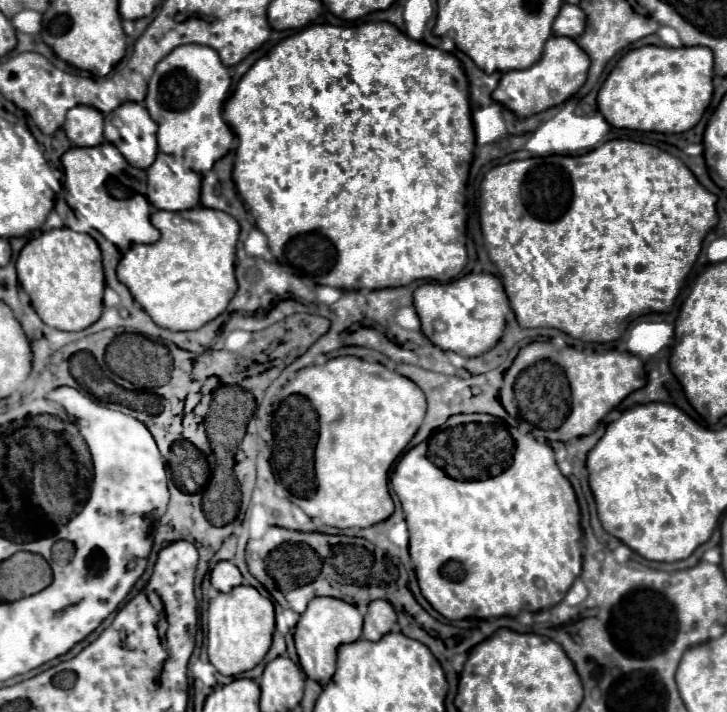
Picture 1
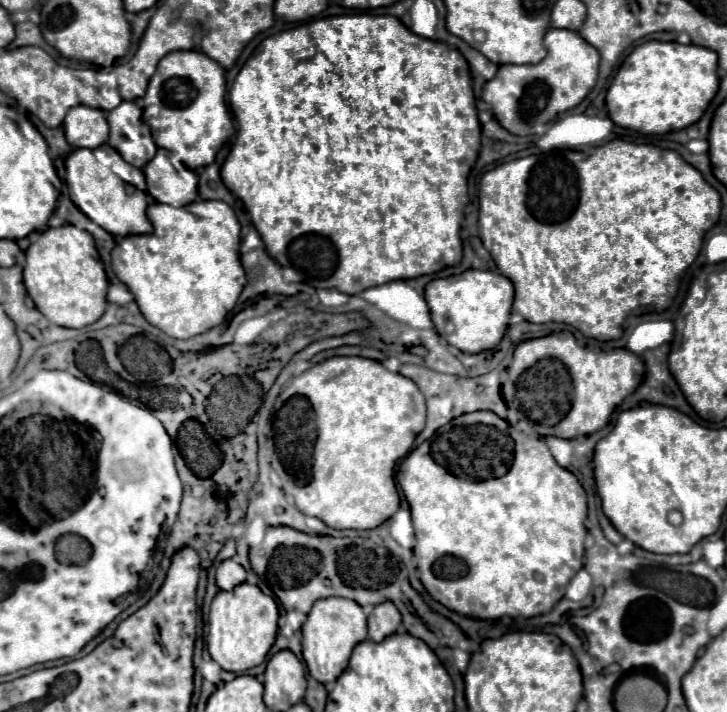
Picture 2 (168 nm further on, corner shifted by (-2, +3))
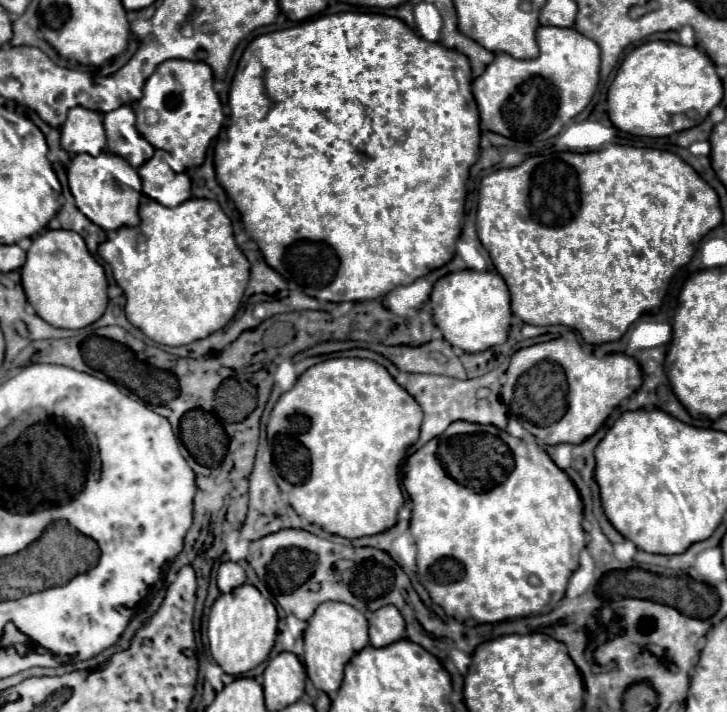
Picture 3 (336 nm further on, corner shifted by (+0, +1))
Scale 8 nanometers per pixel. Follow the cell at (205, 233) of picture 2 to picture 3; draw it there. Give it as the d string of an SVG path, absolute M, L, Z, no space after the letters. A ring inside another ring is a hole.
M144 198L142 204L140 204L140 224L134 226L134 228L128 228L128 226L122 226L114 232L108 234L108 240L102 242L98 246L98 254L112 266L112 272L114 272L114 280L118 282L118 286L124 290L124 296L126 296L126 306L124 306L124 312L126 312L126 318L132 326L140 328L144 332L144 336L148 336L150 340L158 342L158 344L164 344L164 346L184 346L184 344L190 344L194 340L200 340L200 338L206 338L208 334L224 328L239 311L241 302L244 296L244 290L248 286L248 274L250 274L250 262L248 258L242 254L242 250L238 248L236 240L234 240L234 232L232 232L232 226L230 226L230 220L228 216L222 212L220 204L216 200L208 200L208 198L190 198L186 202L182 202L180 206L176 208L166 208L162 204L158 204L156 200L150 200L150 198Z

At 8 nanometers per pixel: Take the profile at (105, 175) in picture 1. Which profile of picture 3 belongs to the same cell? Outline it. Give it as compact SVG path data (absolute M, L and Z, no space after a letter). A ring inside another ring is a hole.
M104 152L97 157L90 156L90 154L75 155L70 162L70 168L68 168L68 184L70 184L70 190L72 190L72 196L76 200L78 210L84 216L88 216L94 224L98 224L100 228L118 230L122 226L138 226L140 176L138 176L136 168L132 168L120 156L114 156L110 152Z

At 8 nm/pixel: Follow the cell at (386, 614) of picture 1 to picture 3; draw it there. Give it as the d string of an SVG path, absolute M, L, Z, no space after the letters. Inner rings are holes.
M394 606L380 608L370 616L370 644L376 648L388 646L404 638L404 618Z

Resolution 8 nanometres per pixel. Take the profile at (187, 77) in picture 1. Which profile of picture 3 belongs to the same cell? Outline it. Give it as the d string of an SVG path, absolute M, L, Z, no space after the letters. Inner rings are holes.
M166 60L158 64L154 74L146 80L144 96L138 102L136 112L138 132L154 144L154 148L166 150L184 168L194 168L204 162L208 144L220 134L224 126L224 114L218 94L214 92L214 76L208 64L190 60ZM152 108L158 112L156 124L146 124L144 110Z

